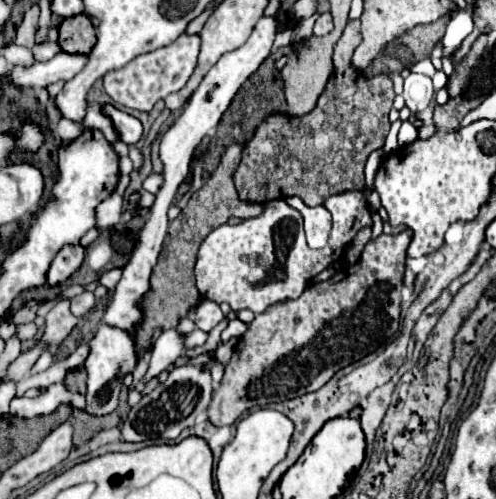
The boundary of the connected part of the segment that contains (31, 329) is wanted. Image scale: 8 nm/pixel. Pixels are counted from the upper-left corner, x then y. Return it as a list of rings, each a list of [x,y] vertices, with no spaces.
[[[25,323],[25,325],[17,325],[17,337],[21,341],[31,341],[37,333],[37,325],[35,323]]]

